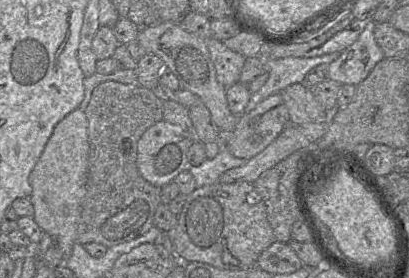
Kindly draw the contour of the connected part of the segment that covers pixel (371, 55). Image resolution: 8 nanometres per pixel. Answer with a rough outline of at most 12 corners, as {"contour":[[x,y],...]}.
{"contour":[[370,21],[327,65],[326,79],[357,86],[385,58]]}

